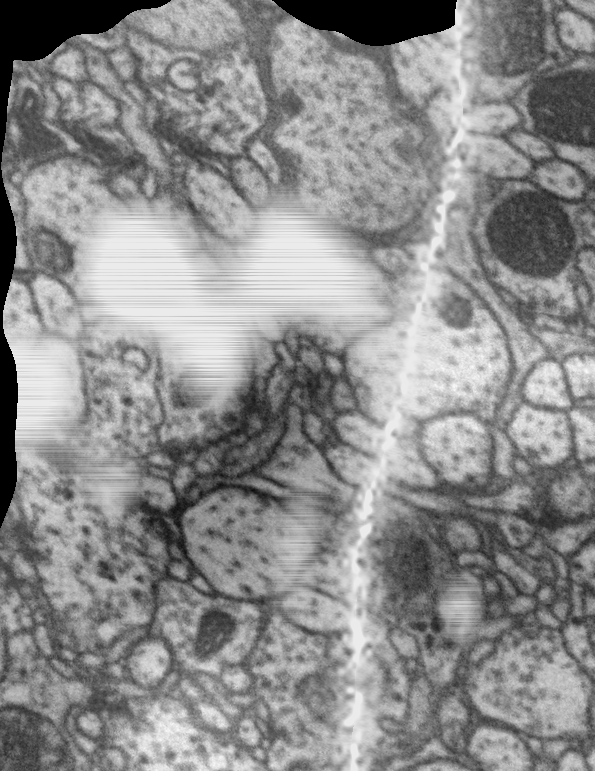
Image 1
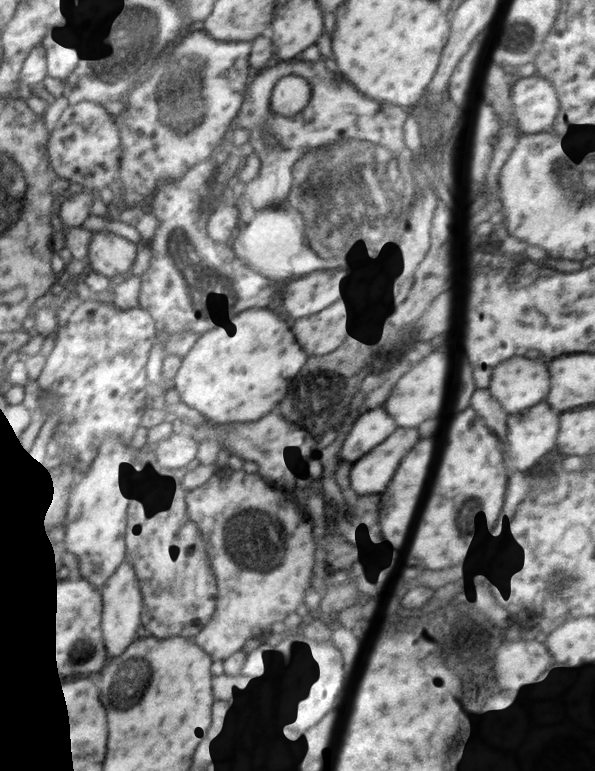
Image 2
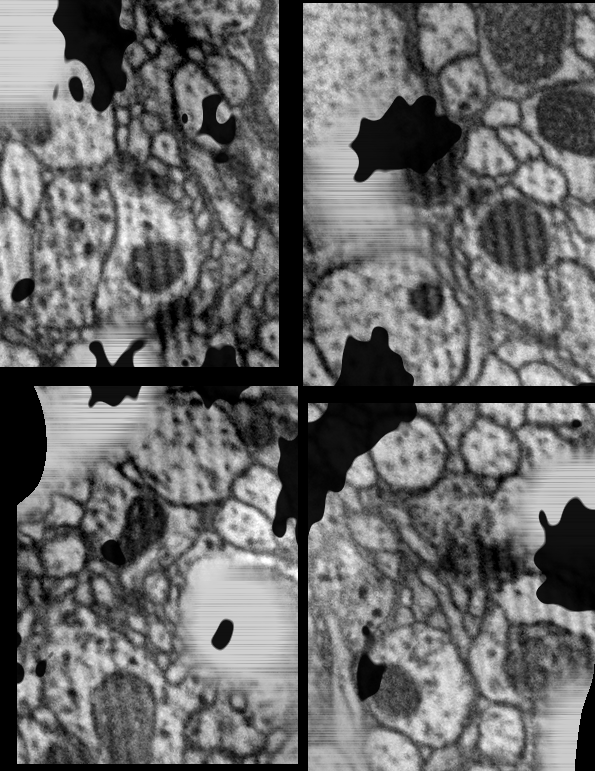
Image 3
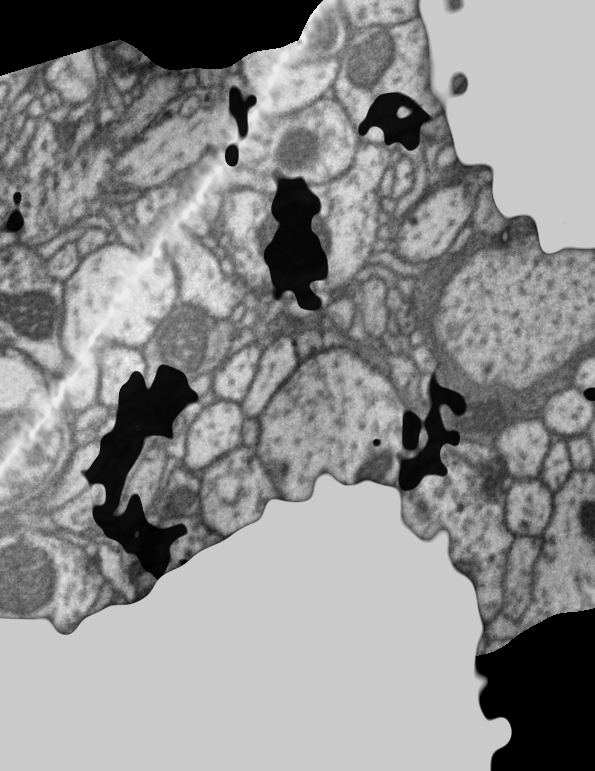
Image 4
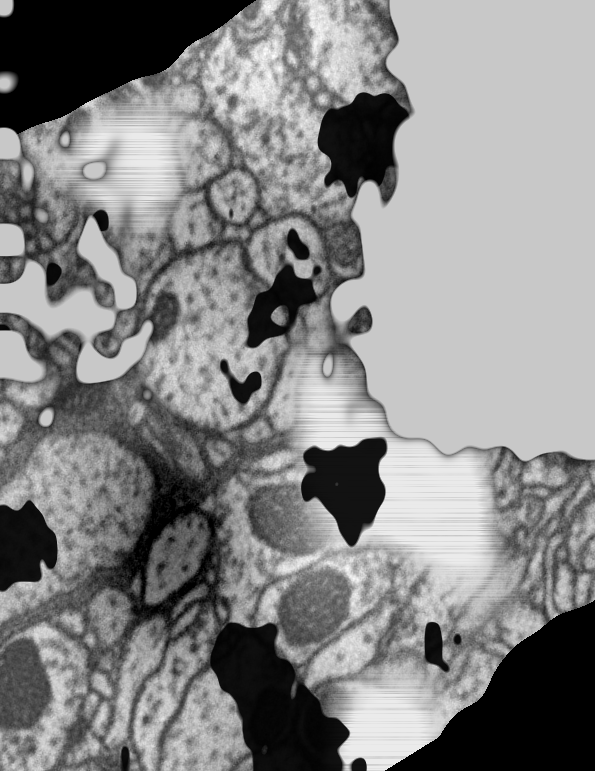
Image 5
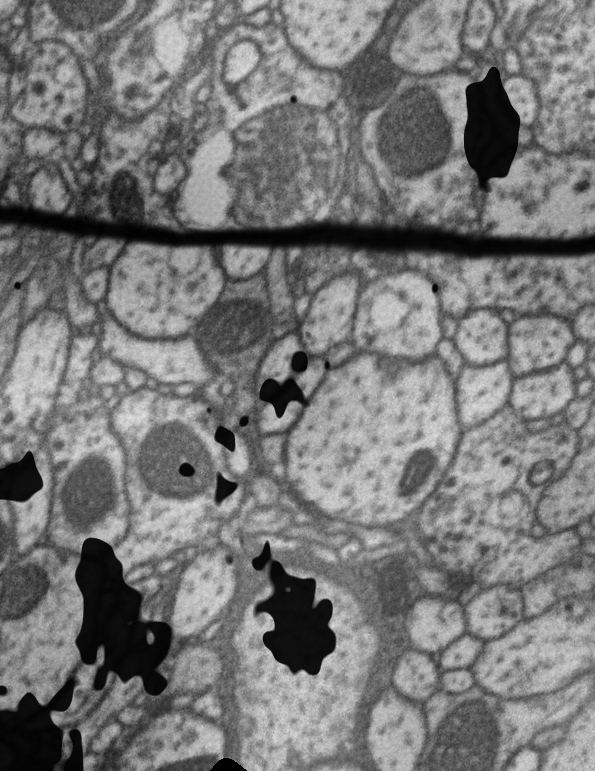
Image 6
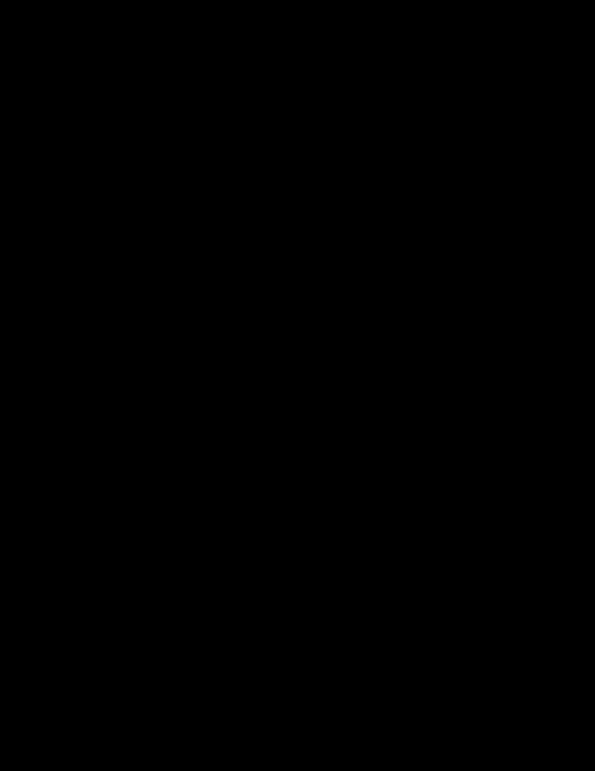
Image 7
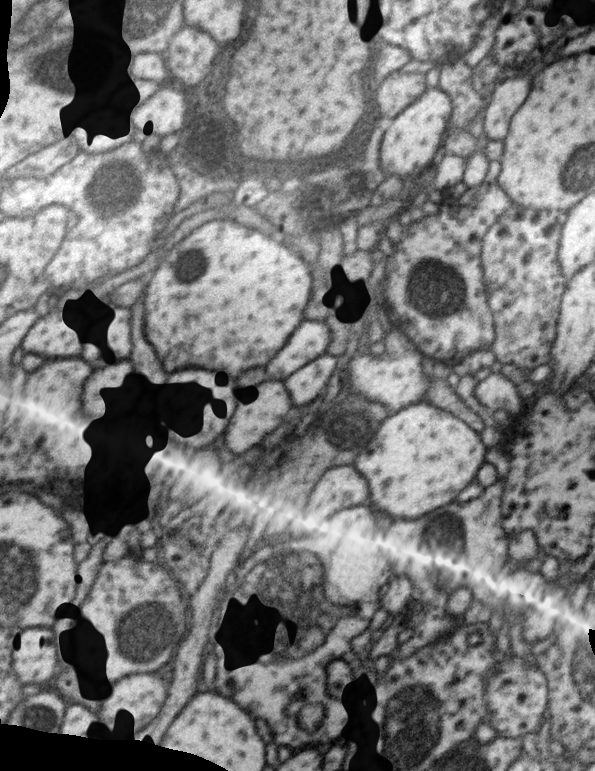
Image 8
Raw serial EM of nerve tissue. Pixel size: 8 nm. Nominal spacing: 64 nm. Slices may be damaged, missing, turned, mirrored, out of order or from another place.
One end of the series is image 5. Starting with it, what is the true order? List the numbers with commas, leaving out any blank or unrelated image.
5, 6, 4, 2, 8, 3, 1

